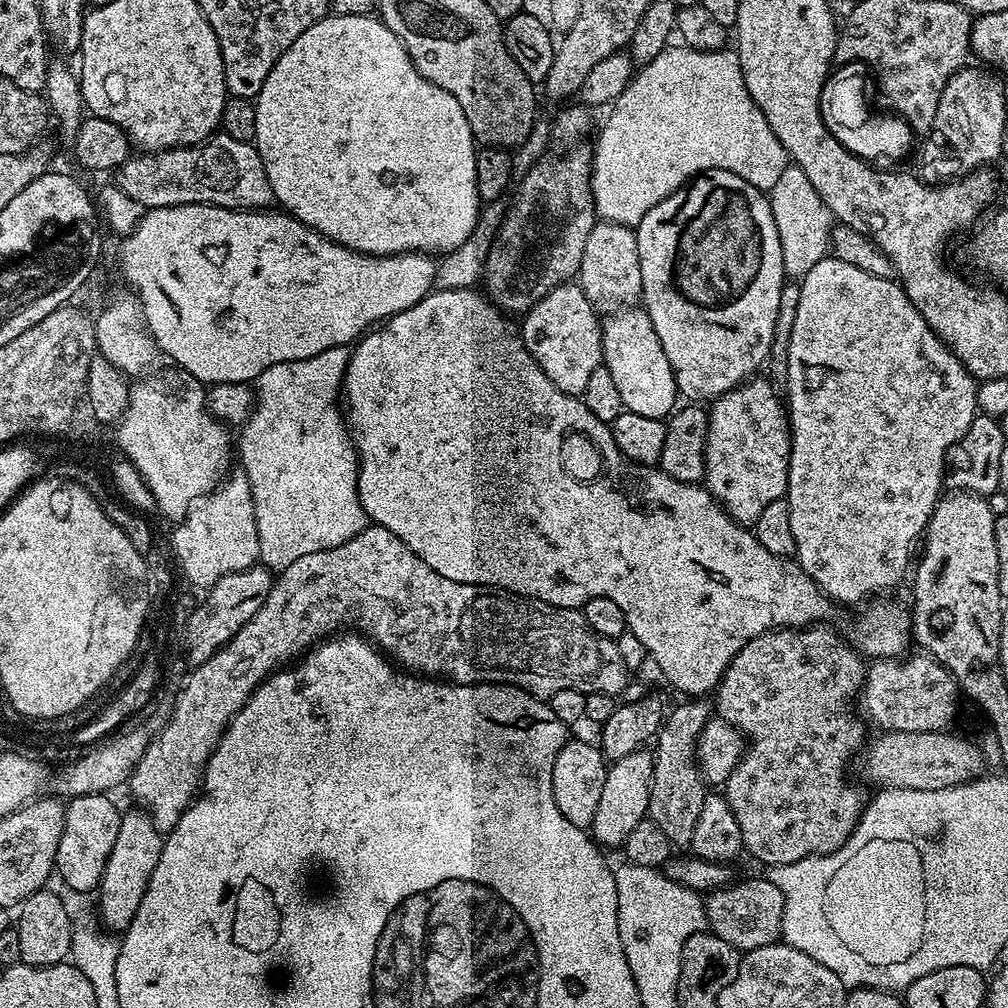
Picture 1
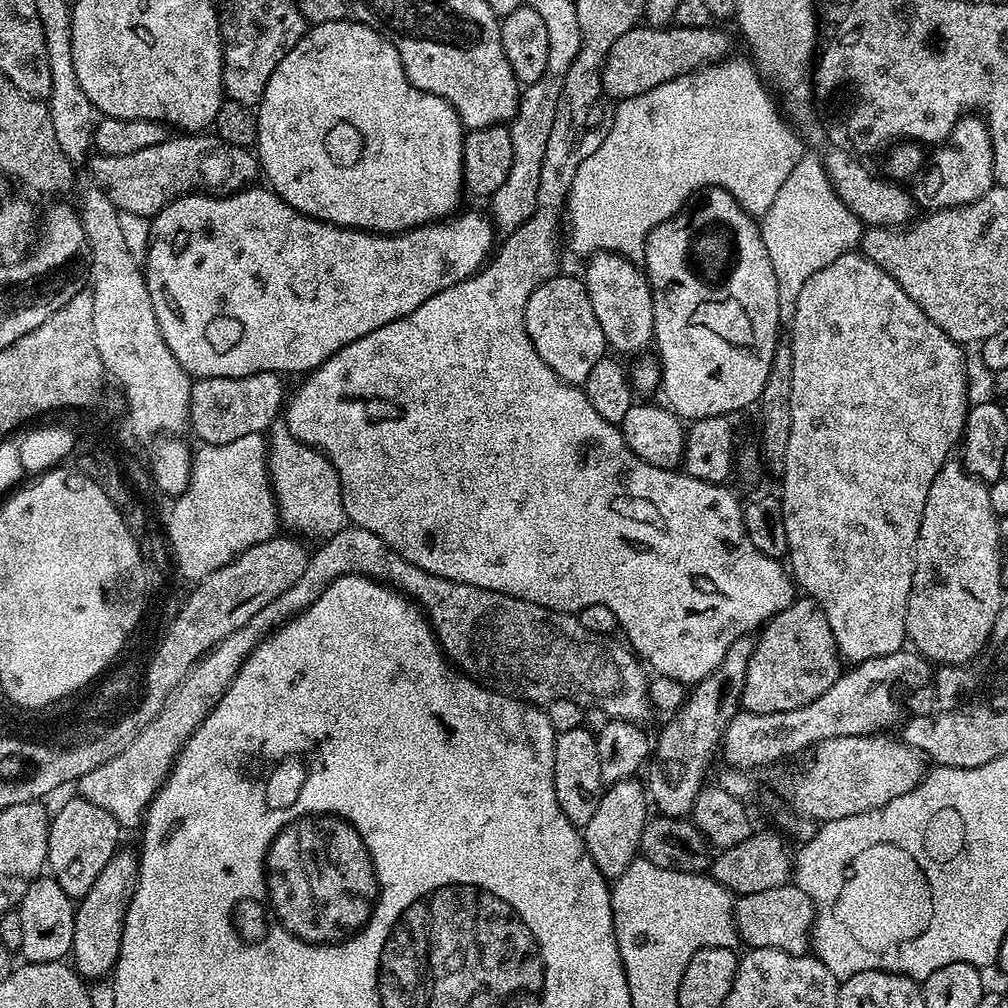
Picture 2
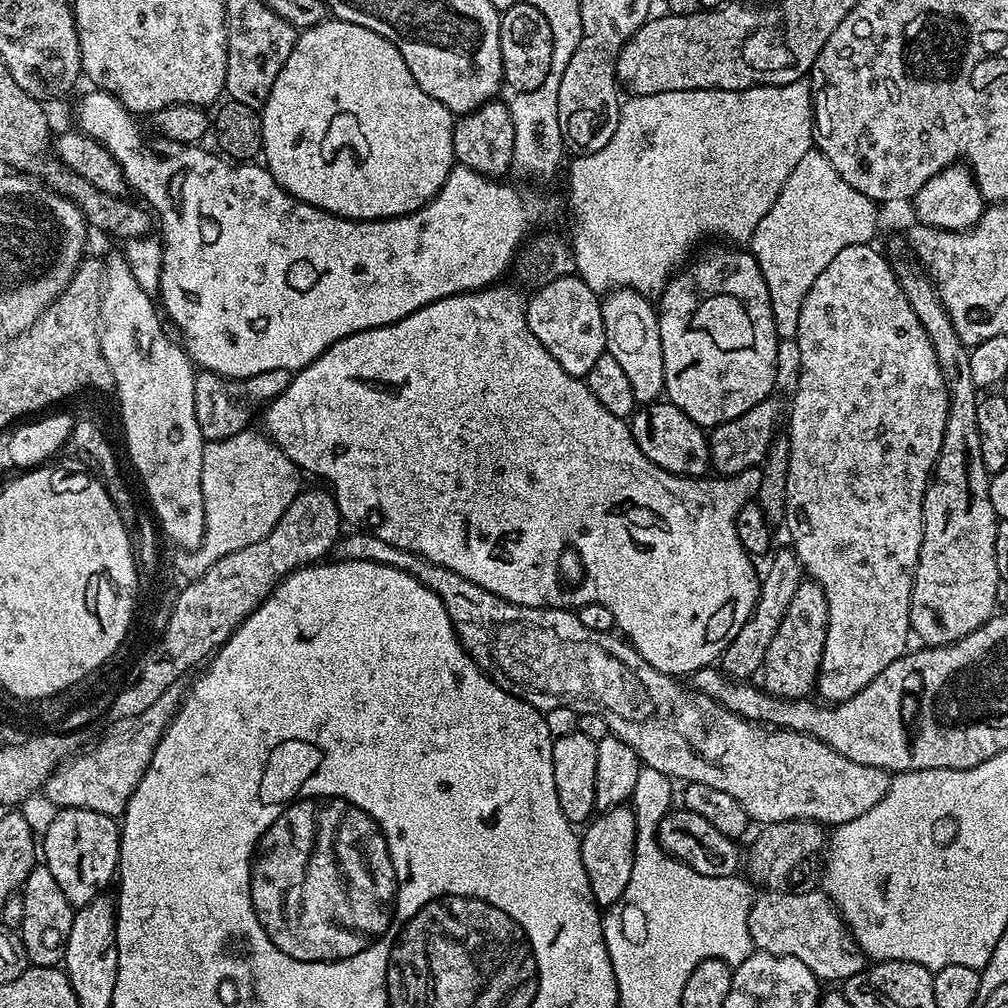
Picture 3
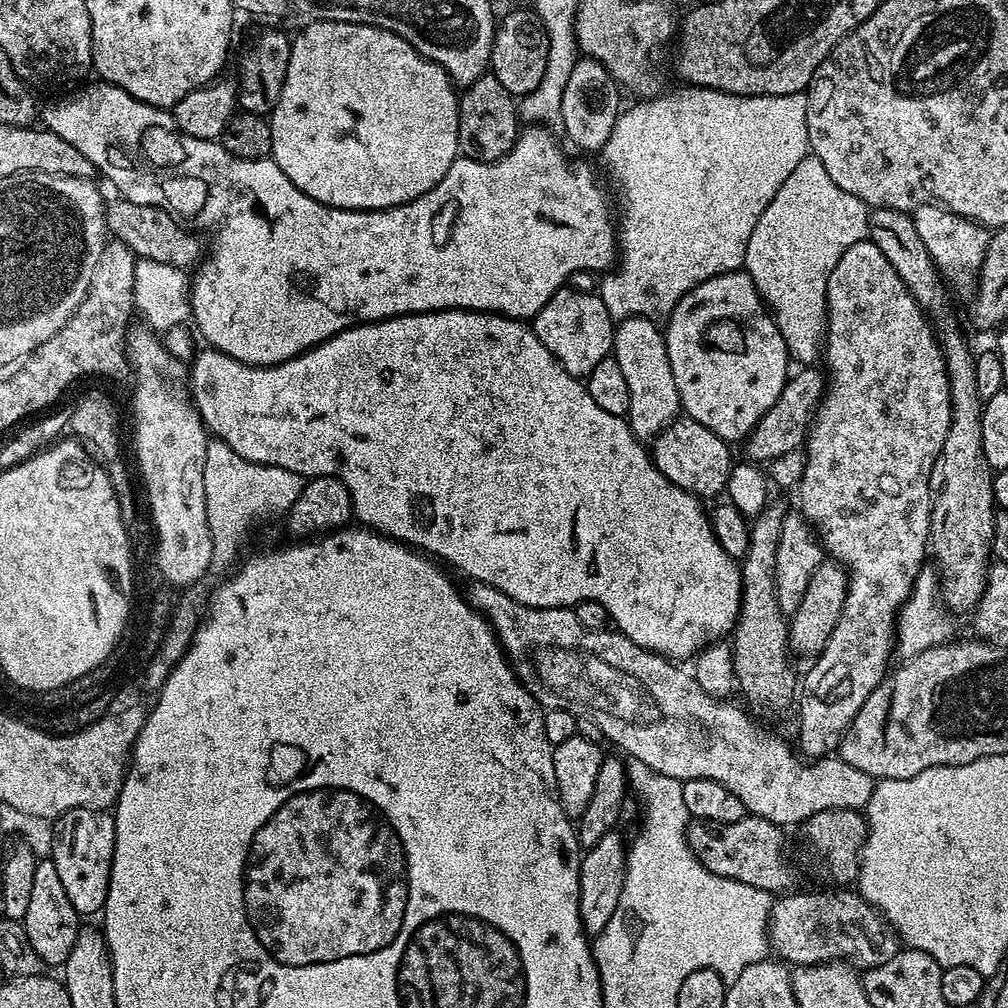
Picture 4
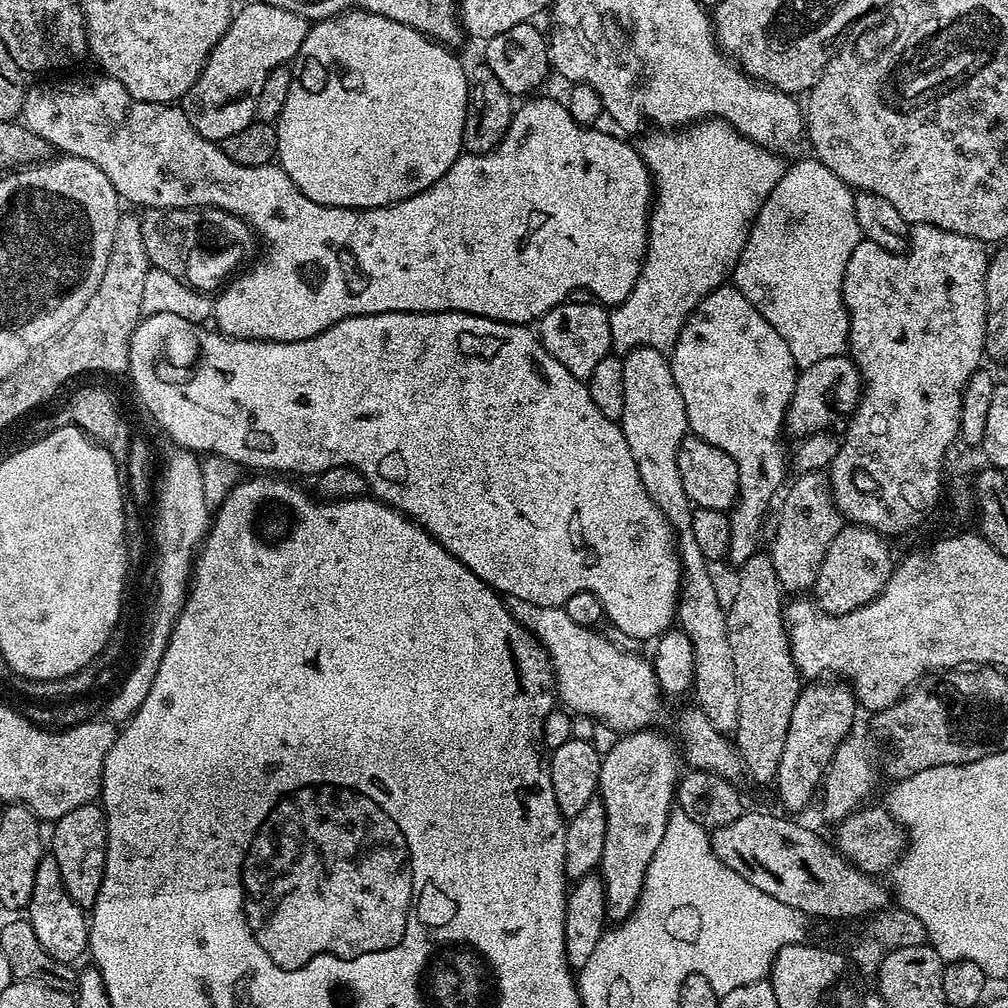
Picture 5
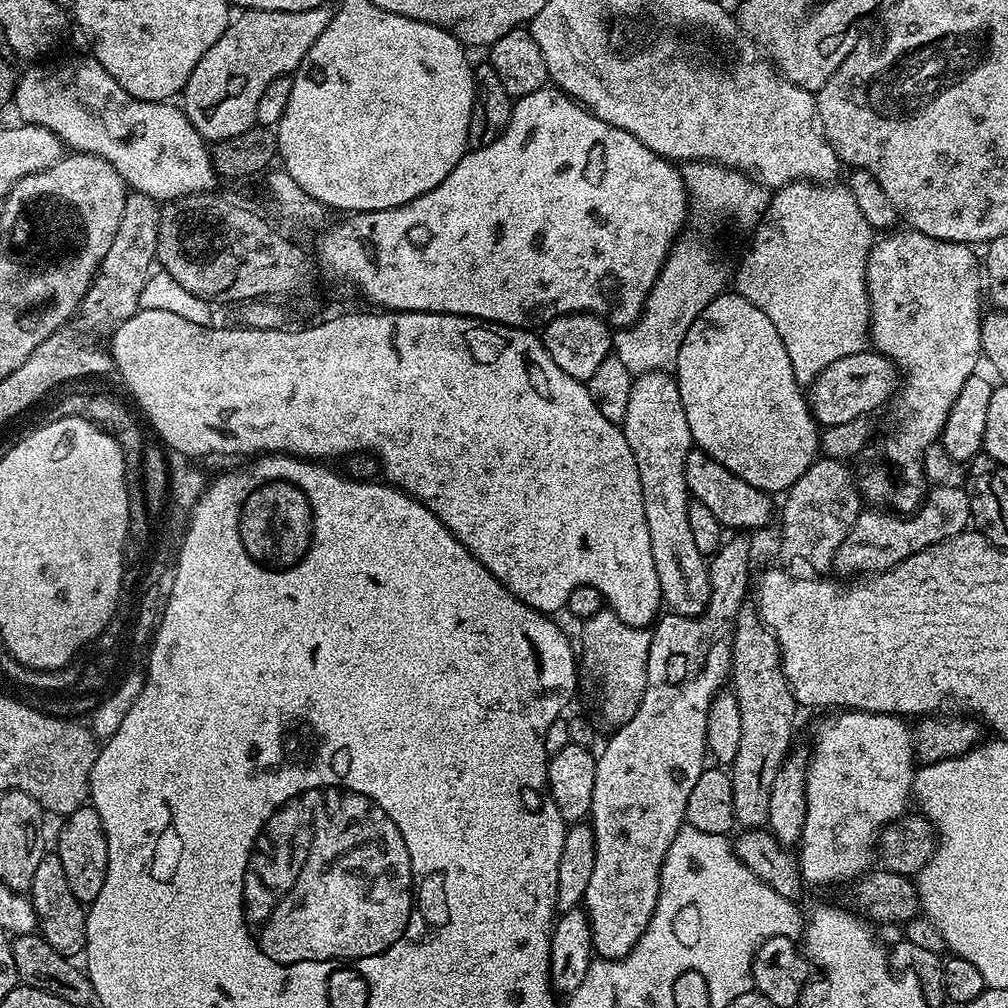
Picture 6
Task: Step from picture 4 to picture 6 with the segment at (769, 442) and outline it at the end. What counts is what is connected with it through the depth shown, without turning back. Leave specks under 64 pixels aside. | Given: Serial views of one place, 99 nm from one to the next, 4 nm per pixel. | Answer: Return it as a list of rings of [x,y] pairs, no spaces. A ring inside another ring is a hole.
[[[865,350],[840,358],[818,378],[813,380],[807,389],[808,407],[817,425],[824,428],[842,426],[842,422],[854,422],[861,418],[871,417],[871,412],[880,407],[886,400],[891,401],[898,391],[902,376],[895,364],[875,350]]]

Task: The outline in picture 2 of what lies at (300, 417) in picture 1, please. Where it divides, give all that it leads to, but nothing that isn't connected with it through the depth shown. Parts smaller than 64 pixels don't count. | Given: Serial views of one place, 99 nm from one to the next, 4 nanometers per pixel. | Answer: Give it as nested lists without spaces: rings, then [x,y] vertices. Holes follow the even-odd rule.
[[[273,427],[267,437],[267,463],[279,523],[283,527],[285,524],[289,533],[301,537],[327,538],[340,532],[346,526],[346,517],[340,479],[334,466],[323,452],[311,448],[309,444],[301,444],[288,433],[287,427],[278,427]]]

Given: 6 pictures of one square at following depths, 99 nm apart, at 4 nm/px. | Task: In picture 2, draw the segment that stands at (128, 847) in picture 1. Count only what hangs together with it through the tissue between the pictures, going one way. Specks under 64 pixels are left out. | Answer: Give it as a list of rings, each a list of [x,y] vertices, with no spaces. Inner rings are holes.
[[[118,850],[110,858],[110,862],[106,862],[106,867],[102,869],[102,874],[98,874],[94,886],[90,886],[90,890],[79,897],[75,905],[74,938],[70,956],[76,971],[88,982],[103,981],[115,969],[122,946],[126,910],[134,898],[140,873],[139,855],[135,851],[124,851]]]

